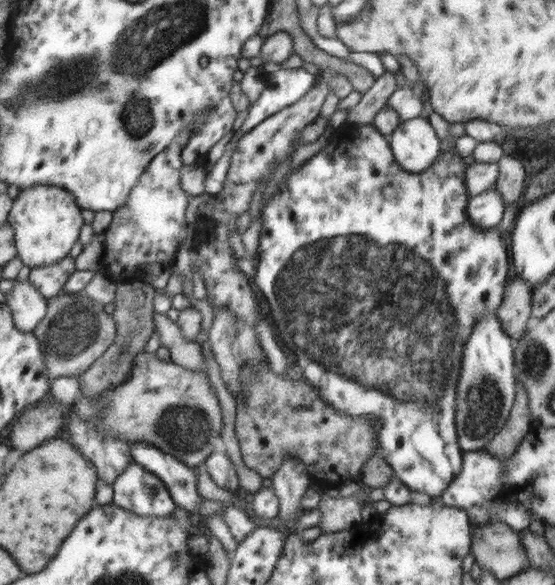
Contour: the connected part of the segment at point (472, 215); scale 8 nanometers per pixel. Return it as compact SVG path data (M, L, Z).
M494 185L485 189L483 193L470 197L467 208L465 215L469 217L469 223L481 231L494 229L504 212L500 195L495 191Z

